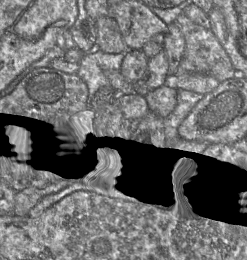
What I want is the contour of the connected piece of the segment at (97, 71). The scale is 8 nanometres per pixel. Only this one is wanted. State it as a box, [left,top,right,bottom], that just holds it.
[80,48,125,105]

